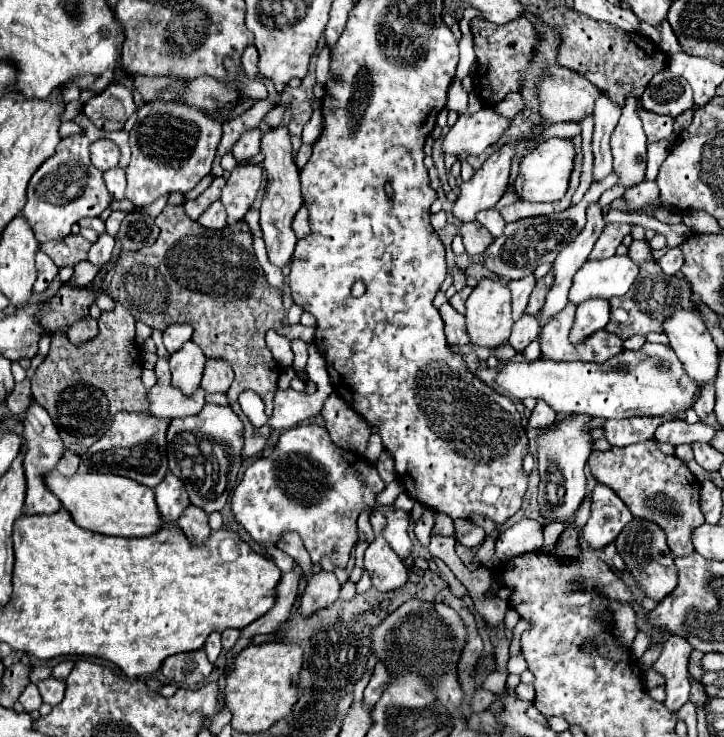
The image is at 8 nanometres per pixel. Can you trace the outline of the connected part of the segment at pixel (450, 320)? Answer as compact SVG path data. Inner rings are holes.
M443 303L439 307L439 313L445 321L445 335L447 335L447 343L449 345L467 345L469 343L469 335L465 331L465 317L459 315L449 303Z

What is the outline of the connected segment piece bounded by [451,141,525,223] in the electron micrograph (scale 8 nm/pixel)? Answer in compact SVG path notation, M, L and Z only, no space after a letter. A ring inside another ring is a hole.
M525 141L515 145L505 145L497 149L475 175L461 183L459 197L453 203L453 217L461 223L469 223L477 219L479 211L493 209L495 203L503 197L507 179L509 179L509 167L511 159L517 151L525 149Z

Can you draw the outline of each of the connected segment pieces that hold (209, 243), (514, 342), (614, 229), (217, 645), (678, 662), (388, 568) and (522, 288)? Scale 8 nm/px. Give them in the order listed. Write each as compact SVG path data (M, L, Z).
M183 205L165 207L157 225L163 225L159 239L139 251L125 251L117 263L103 277L103 285L69 287L63 285L55 297L49 299L47 311L41 315L41 323L49 333L67 333L73 321L89 315L89 307L95 301L95 293L105 293L113 301L125 305L135 321L143 321L151 329L165 331L173 323L187 323L193 327L193 341L211 357L223 357L235 371L235 381L227 391L229 405L239 413L245 423L245 459L265 449L271 433L271 425L253 427L253 423L241 413L237 397L241 391L255 391L263 403L265 413L273 411L273 397L277 391L279 365L265 345L265 333L279 329L285 317L281 291L271 287L263 275L261 265L253 253L253 233L245 221L221 231L209 231L197 221L191 221Z
M523 315L519 321L515 321L513 325L513 333L509 337L509 345L517 351L523 353L525 347L537 337L539 331L539 321L533 315Z
M613 223L613 225L607 225L601 233L601 237L597 239L589 259L603 259L603 257L613 257L615 255L615 249L621 245L623 237L629 235L633 231L633 225L619 225L619 223Z
M211 633L211 635L209 635L209 639L207 639L207 643L205 643L205 653L207 653L207 659L209 659L211 663L217 661L217 657L219 657L219 653L221 653L221 635L219 635L219 633Z
M669 637L663 643L663 651L659 659L655 661L655 669L667 677L665 681L665 707L669 711L677 711L681 705L689 701L689 689L691 689L691 679L689 679L689 653L693 647L681 639L681 637Z
M375 511L371 515L371 525L375 531L375 541L365 551L365 571L369 573L373 587L383 593L401 589L401 585L407 585L409 581L409 571L381 535L385 517Z
M533 275L519 279L519 281L509 281L509 289L511 289L511 295L513 295L513 319L519 319L525 313L527 299L529 299L535 283L537 281L535 281Z

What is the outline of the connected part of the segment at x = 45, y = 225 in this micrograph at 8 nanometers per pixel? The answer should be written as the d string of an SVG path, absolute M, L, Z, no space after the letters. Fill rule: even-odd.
M83 113L75 117L75 123L81 127L81 133L61 139L57 145L57 153L35 171L27 187L27 205L23 207L23 215L33 225L39 243L67 237L71 233L73 223L83 217L99 217L113 203L113 195L107 193L103 173L95 169L89 159L89 145L93 141L109 137L123 151L123 165L127 165L131 157L127 131L107 133L103 129L97 129Z

